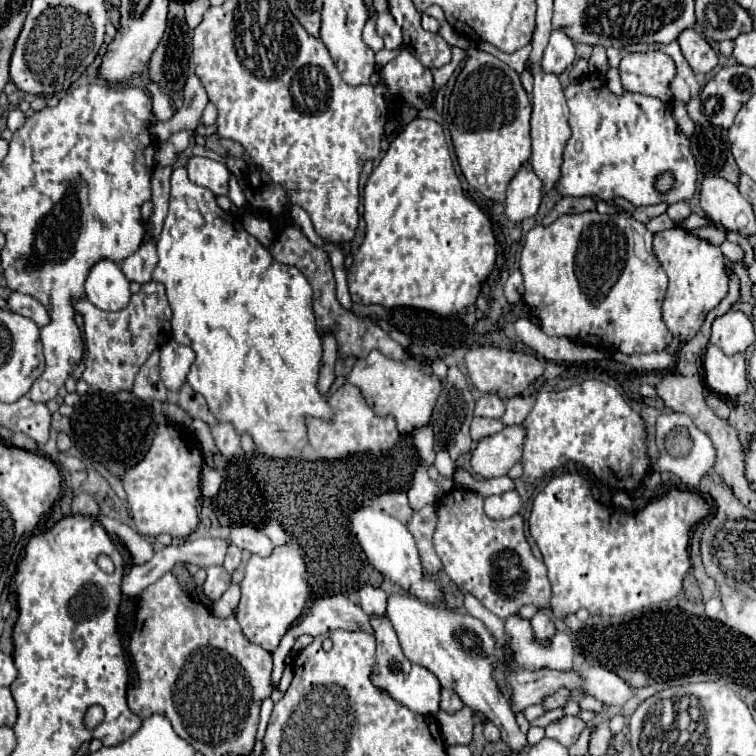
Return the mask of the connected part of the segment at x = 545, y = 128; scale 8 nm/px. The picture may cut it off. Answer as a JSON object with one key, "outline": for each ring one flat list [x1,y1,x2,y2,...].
{"outline":[[533,66,535,86,533,86,533,114,531,114,531,138,533,138,533,154,529,158,535,174,543,182,543,190,551,192,555,184,561,180,561,164,563,164,563,150,571,136,569,128,569,108,563,96,563,88,555,74,545,74,541,66]]}

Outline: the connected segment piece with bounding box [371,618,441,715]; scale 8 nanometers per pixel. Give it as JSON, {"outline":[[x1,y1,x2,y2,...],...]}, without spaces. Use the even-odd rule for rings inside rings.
{"outline":[[371,618,371,624,375,628,375,638,377,638,377,666,373,674,373,684,377,688,383,688,387,694,391,694,395,700,399,700,403,706,407,706,413,712,419,712,421,715,436,715,441,700,441,684,437,676,427,668,413,664,405,658,397,634,387,618]]}

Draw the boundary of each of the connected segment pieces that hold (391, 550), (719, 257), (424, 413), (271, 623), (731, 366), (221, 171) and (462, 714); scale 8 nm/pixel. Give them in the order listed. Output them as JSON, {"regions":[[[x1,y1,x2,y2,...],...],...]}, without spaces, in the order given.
{"regions":[[[363,504,359,506,355,512,351,512,347,516,349,520,349,528,355,534,359,546,363,548,367,562,379,570,385,578,393,580,395,584,399,584,401,588,409,590,413,596,417,596,419,600,429,600,429,602,437,602,441,596,441,590,423,576,423,568,421,568,421,560,419,560,419,552,415,546,415,540,411,536,411,532,407,530,405,524,401,524,397,518,385,514,383,510,371,506,371,504]],[[679,226,657,232,653,238,653,252,669,276,669,288,663,300,663,320,675,338,687,342,699,332,707,312,727,296,729,278,725,272,723,254,719,246,701,240]],[[379,350,369,352,369,356,355,362,349,382,359,386,367,404,375,410,379,416,393,414,399,426,399,432,413,434,417,428,423,428,429,424,431,412,437,404,437,398,441,394,441,382,437,376,425,376,421,372,421,362,415,358,409,358,407,362,397,362,387,356,383,356]],[[291,542,275,546,271,556,251,556,245,568,245,578,241,580,241,600,237,608,237,622,243,628,243,634,253,642,273,652,279,646,279,640,285,636,289,626,301,616,307,600,307,580,305,580,305,562,297,546]],[[709,344,703,356,705,384,727,398,737,398,749,386,747,382,747,364,743,354,725,356,717,346]],[[189,156,185,168,189,172,189,180,195,182,197,186,209,188,215,196,227,194,229,170,225,164,205,156]],[[465,706,457,714,439,712,437,720,441,724,441,732,443,732,447,746,471,742,471,732,473,732,473,710,471,708]]]}

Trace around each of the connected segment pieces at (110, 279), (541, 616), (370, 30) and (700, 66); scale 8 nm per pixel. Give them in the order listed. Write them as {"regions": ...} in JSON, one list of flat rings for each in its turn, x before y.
{"regions":[[[111,260,97,262,85,282,87,300,99,310,121,310,129,304,129,280]],[[539,610,531,618,531,628,533,628,535,638,539,640,539,644,547,644,547,640,555,634,555,626,553,626,553,622,549,620,549,616,543,610]],[[369,18,369,20,367,20,367,24,365,24,365,28,363,28,363,40,365,40,365,44,367,44,373,52,383,50,383,38,375,32,373,18]],[[693,28,683,30,679,34,679,44,683,50,683,56,687,58,689,66,693,68,695,74,707,74,717,66,717,54,709,46,709,42]]]}

